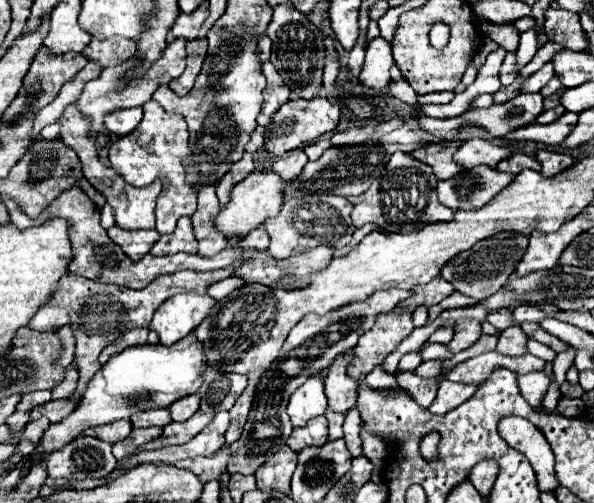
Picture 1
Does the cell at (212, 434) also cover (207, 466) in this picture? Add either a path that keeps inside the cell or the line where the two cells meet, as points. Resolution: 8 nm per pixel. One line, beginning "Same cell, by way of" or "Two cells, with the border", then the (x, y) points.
Two cells, with the border (170, 464), (170, 462), (177, 462), (180, 460), (195, 458), (198, 456), (214, 457), (219, 451), (221, 451), (223, 447), (225, 447), (226, 444)

